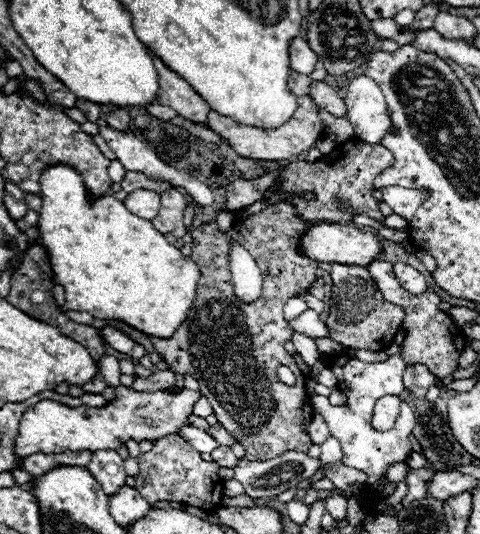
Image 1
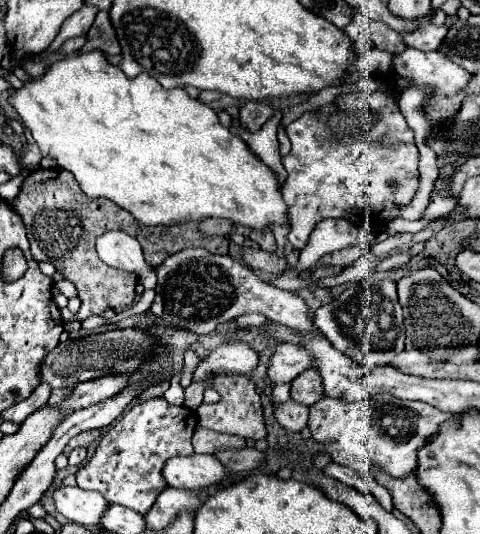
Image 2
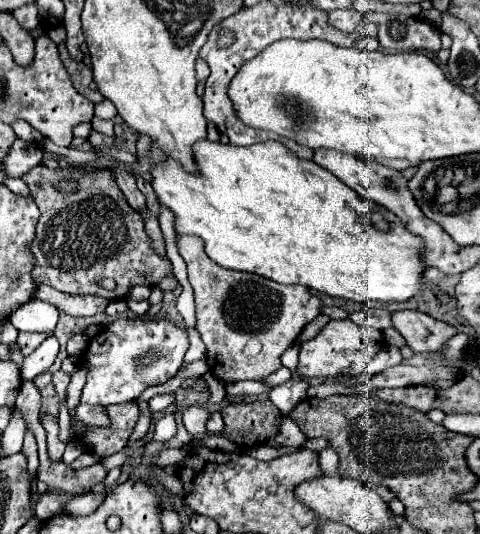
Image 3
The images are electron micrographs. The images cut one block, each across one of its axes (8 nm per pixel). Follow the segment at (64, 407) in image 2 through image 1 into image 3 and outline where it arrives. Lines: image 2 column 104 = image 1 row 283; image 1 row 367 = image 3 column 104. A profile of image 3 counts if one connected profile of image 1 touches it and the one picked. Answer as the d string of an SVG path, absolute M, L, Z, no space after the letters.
M136 402L112 404L106 406L106 414L110 418L110 426L88 426L84 432L70 426L72 438L100 458L120 452L128 444L128 438L140 418L140 408Z

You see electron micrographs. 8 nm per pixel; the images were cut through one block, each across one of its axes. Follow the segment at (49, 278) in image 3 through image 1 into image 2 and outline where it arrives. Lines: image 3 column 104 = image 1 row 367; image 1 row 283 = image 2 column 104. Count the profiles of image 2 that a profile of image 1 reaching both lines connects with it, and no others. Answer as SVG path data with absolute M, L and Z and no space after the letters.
M62 168L34 170L24 180L20 194L14 198L12 208L24 220L34 260L54 264L56 270L64 278L68 278L78 290L82 306L75 314L71 313L67 307L61 309L63 322L68 322L70 318L84 320L88 316L102 315L110 308L112 310L126 308L126 306L132 306L132 302L136 298L136 294L134 294L136 276L132 272L110 268L98 260L96 250L94 250L94 242L102 232L124 228L124 232L132 234L136 240L140 240L144 254L146 254L146 262L152 268L162 264L166 256L170 256L182 248L190 248L190 246L202 246L214 254L228 254L228 238L204 236L198 228L200 226L198 220L188 222L188 224L176 224L170 228L168 226L140 224L130 212L112 204L110 200L88 198L80 190L80 184L76 182L76 178L68 170L62 170Z

